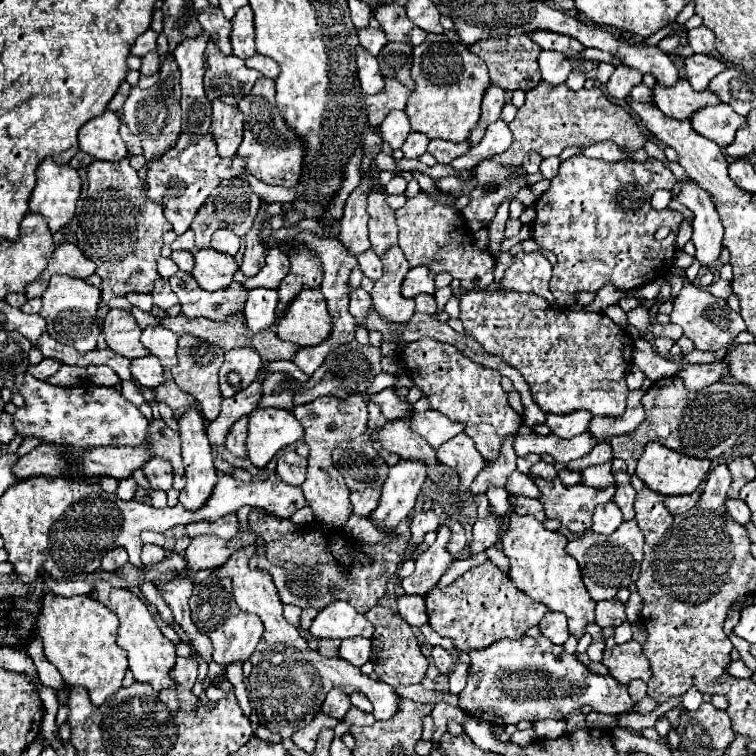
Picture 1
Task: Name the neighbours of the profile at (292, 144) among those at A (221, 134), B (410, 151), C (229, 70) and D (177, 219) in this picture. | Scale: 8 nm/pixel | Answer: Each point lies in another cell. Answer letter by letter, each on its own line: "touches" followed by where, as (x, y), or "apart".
A: touches (242, 127)
B: apart
C: touches (250, 91)
D: touches (243, 159)

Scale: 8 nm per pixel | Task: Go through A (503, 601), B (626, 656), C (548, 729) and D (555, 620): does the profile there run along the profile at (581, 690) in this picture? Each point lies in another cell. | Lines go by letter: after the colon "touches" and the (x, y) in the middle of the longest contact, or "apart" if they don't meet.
A: touches (497, 641)
B: touches (617, 680)
C: touches (549, 718)
D: touches (551, 640)

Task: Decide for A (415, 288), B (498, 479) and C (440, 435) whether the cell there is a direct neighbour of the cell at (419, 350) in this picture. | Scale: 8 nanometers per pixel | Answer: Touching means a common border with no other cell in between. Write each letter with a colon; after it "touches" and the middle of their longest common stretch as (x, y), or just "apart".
A: apart
B: touches (501, 447)
C: touches (448, 417)

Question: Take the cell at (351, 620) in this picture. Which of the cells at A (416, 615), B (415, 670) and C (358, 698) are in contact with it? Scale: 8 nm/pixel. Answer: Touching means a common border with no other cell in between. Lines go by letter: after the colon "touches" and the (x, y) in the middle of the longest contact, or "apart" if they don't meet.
A: apart
B: touches (372, 624)
C: apart

